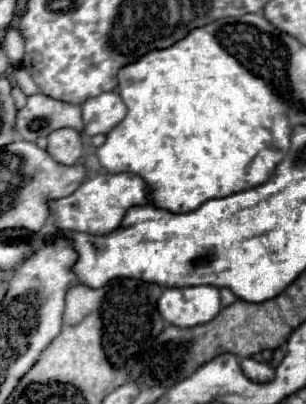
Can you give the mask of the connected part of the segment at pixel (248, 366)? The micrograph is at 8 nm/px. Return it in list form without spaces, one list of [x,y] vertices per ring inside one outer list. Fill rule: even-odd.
[[[245,358],[241,360],[241,368],[245,372],[245,376],[253,382],[269,382],[275,378],[275,370],[269,364],[261,364],[255,362],[253,358]]]

